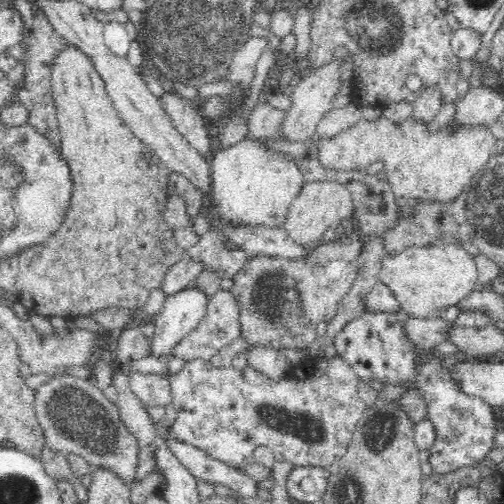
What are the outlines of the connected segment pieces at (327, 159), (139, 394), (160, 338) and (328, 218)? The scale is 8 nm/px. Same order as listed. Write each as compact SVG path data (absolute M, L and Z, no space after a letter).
M412 113L400 124L386 119L384 115L378 115L372 121L360 118L343 133L320 140L317 148L321 152L322 166L343 173L365 169L373 162L382 162L383 173L399 201L422 199L452 202L482 164L486 164L490 155L495 154L497 139L489 126L463 122L457 116L452 122L442 124L439 130L430 130L428 123Z
M128 372L128 387L145 407L172 404L172 390L166 376Z
M184 286L172 294L166 294L165 303L152 321L155 333L152 339L152 351L156 357L170 350L184 334L194 330L208 308L208 296L204 289L196 286Z
M334 179L325 181L308 181L301 187L301 191L293 200L292 205L286 215L284 227L288 231L290 238L293 238L299 245L311 247L320 241L322 234L330 227L339 224L342 218L353 215L355 205L350 189L345 184Z

